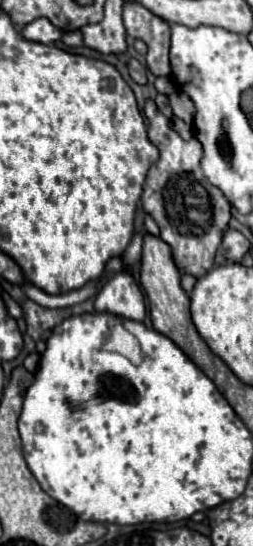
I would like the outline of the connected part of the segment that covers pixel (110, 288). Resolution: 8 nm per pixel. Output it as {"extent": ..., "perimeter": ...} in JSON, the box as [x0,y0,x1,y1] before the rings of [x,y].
{"extent":[94,273,146,321],"perimeter":[[[130,273],[112,275],[100,289],[94,307],[98,313],[114,313],[132,321],[142,321],[146,317],[142,291]]]}

